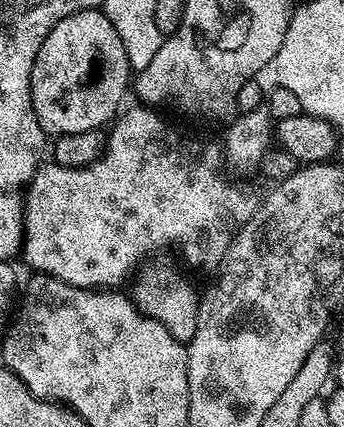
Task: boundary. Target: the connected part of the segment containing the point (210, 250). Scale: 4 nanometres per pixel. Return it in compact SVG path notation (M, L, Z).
M146 105L134 106L128 106L114 120L107 135L107 148L98 161L81 169L69 169L47 161L27 184L21 259L32 267L32 272L50 275L74 287L119 289L148 262L146 259L150 255L170 247L179 247L184 261L191 267L215 269L227 256L233 236L255 214L257 198L249 188L231 183L225 166L225 151L220 144L218 147L203 139L190 139L177 128L170 127L158 110Z

